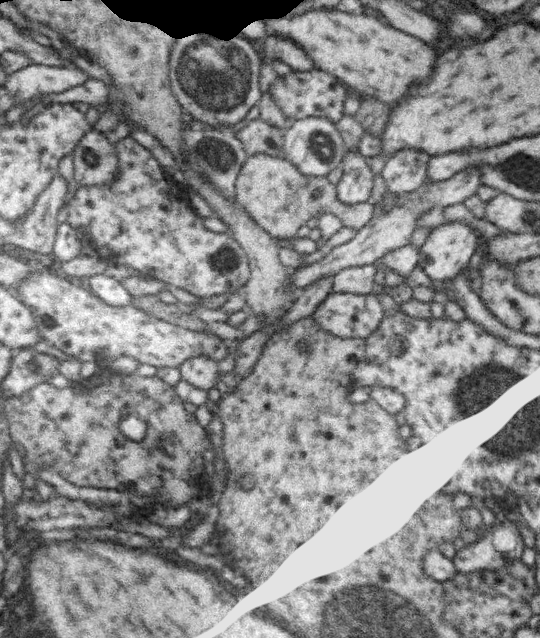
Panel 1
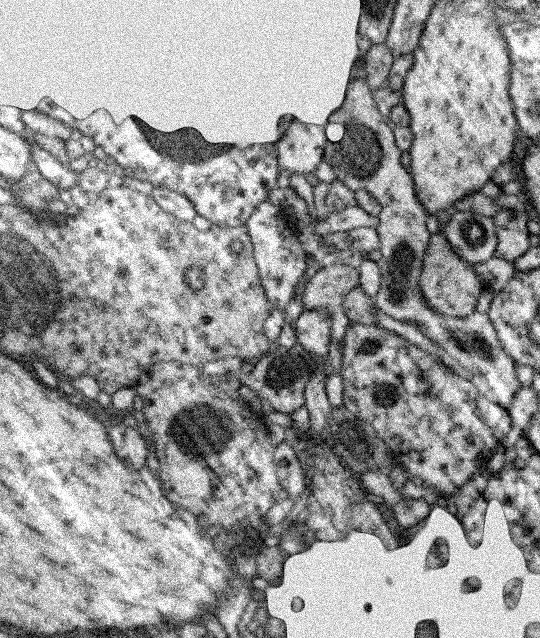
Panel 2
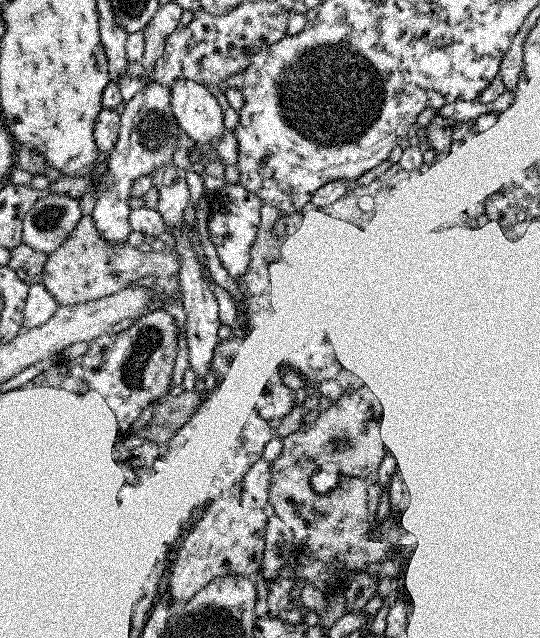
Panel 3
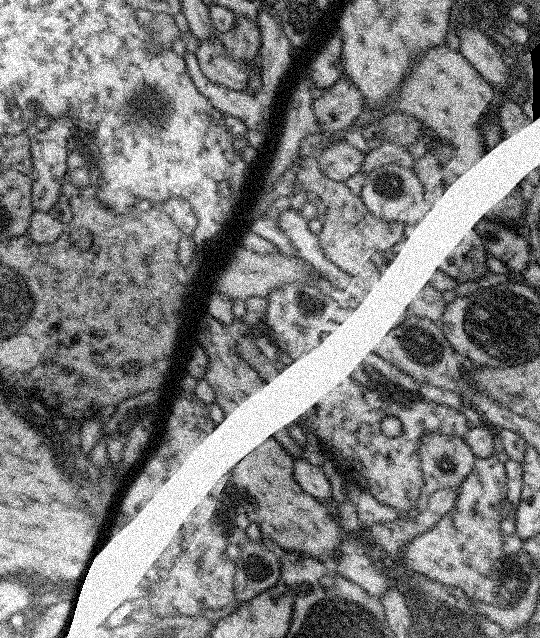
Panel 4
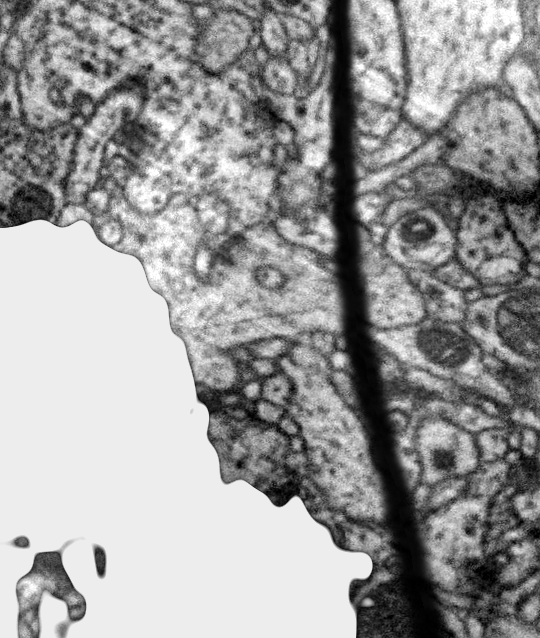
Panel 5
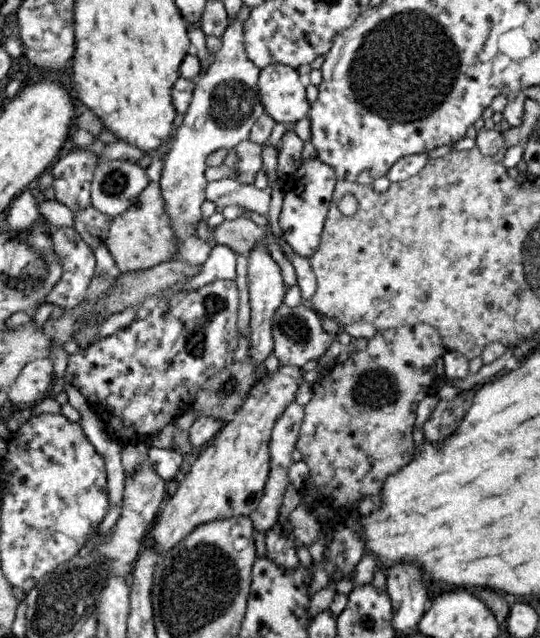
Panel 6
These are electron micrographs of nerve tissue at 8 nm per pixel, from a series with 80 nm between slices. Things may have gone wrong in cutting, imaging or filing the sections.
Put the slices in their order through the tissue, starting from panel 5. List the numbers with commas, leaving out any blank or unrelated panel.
5, 4, 1, 3, 6, 2

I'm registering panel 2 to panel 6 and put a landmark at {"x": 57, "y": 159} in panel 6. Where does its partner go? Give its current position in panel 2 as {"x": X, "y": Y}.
{"x": 527, "y": 212}

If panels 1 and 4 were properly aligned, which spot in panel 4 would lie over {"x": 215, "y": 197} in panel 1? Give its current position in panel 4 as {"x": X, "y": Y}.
{"x": 383, "y": 356}

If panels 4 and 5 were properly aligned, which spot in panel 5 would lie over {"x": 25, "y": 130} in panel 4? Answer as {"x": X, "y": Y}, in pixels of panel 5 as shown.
{"x": 69, "y": 121}

